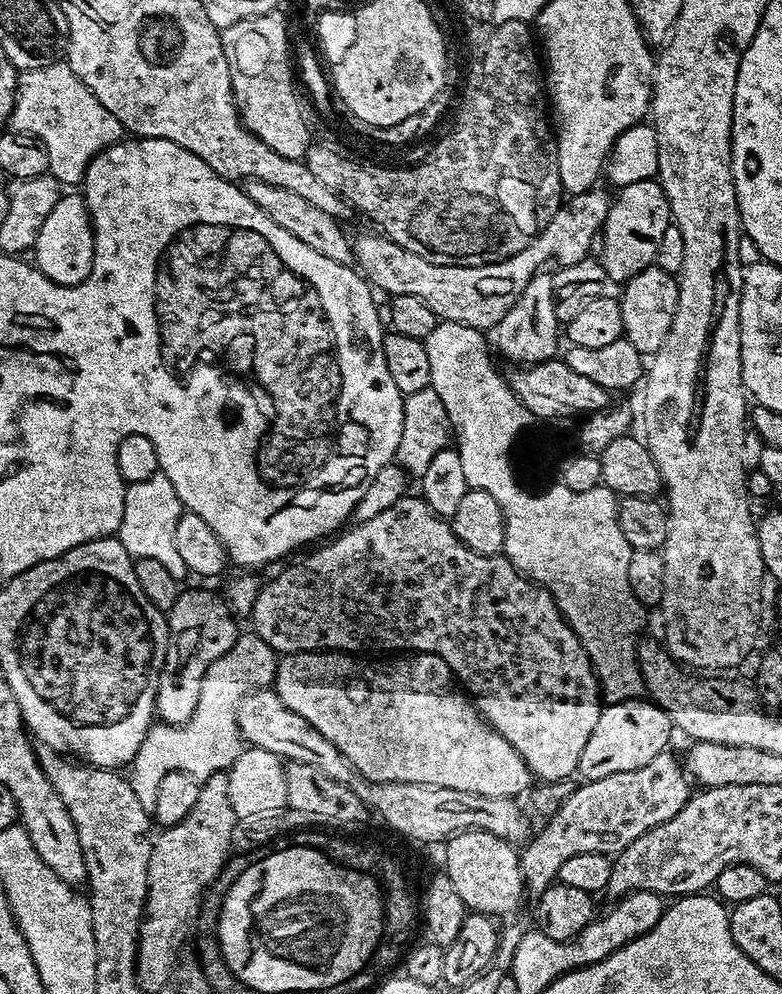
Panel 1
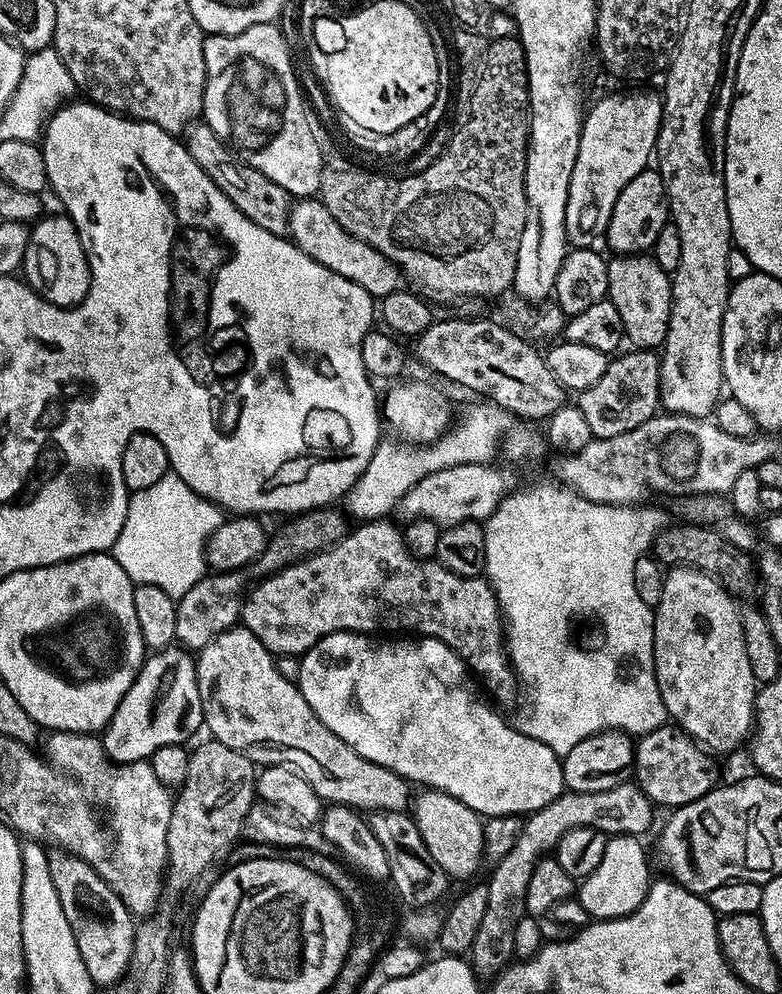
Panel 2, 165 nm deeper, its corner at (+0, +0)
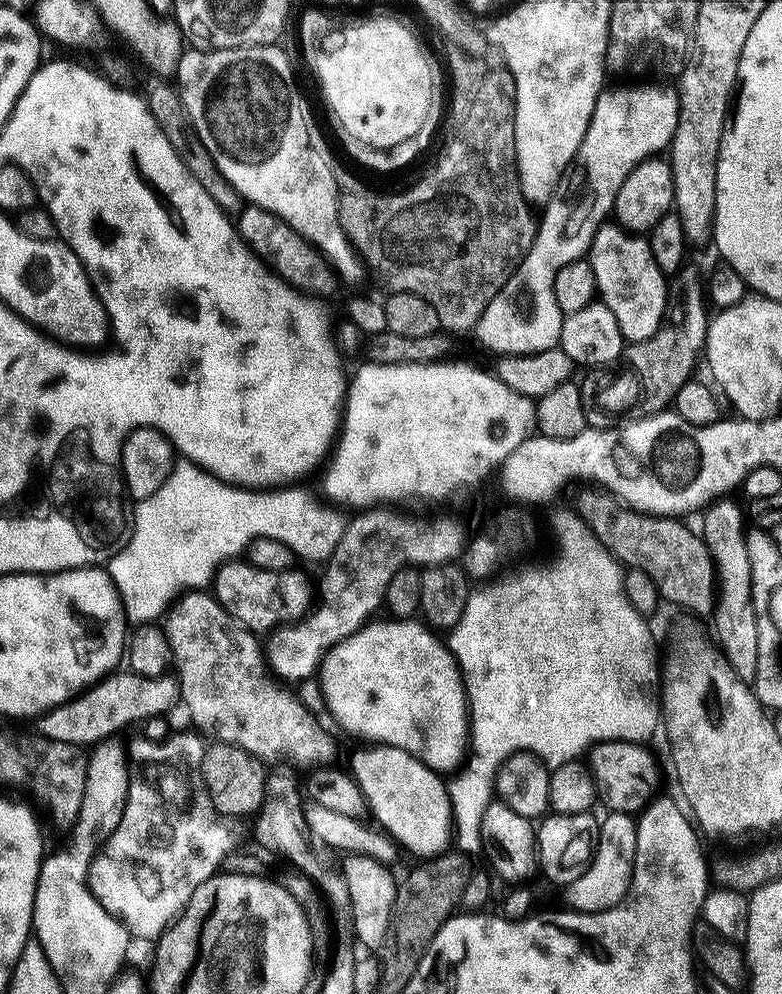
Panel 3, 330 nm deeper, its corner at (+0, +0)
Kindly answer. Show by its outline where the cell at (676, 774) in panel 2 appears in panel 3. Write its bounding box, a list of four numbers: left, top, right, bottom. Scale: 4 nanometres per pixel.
[586,740,660,813]

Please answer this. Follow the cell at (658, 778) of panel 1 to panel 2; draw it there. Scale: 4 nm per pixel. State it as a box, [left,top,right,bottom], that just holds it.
[470,782,654,977]

